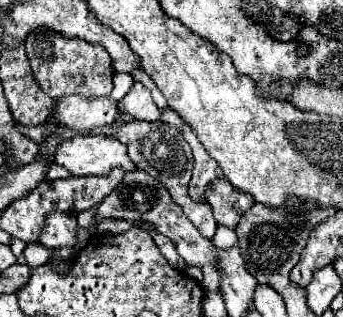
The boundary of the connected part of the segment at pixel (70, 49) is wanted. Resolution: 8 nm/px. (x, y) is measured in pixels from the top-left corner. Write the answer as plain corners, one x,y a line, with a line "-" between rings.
33,32
25,40
25,52
31,72
39,88
51,98
63,98
71,94
83,96
109,96
113,90
113,66
111,56
99,44
85,44
85,40
65,40
55,32

